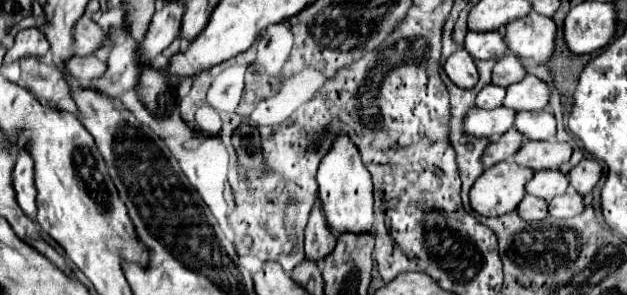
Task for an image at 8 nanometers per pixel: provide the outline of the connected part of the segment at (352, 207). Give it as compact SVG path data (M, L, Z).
M338 135L332 141L332 147L322 157L318 167L318 189L322 199L322 209L326 215L326 221L332 231L372 231L374 213L372 213L372 177L368 175L368 169L364 167L358 147L350 141L348 135Z

